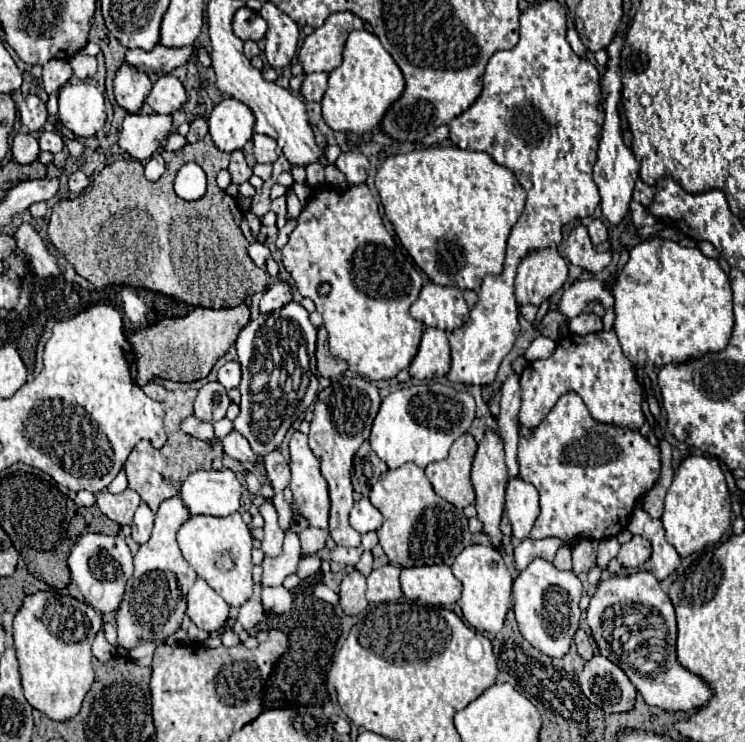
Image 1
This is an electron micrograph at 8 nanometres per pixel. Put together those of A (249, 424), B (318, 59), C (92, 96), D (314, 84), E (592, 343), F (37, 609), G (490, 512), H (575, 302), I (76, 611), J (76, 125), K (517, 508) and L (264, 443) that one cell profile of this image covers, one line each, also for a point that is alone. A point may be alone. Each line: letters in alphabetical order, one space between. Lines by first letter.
A L
B
C J
D
E
F I
G
H
K

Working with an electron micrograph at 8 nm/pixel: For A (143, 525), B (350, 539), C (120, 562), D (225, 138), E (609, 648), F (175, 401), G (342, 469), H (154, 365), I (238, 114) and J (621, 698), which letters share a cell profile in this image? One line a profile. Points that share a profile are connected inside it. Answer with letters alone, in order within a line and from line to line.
A
B G
C
D I
E
F
H
J

